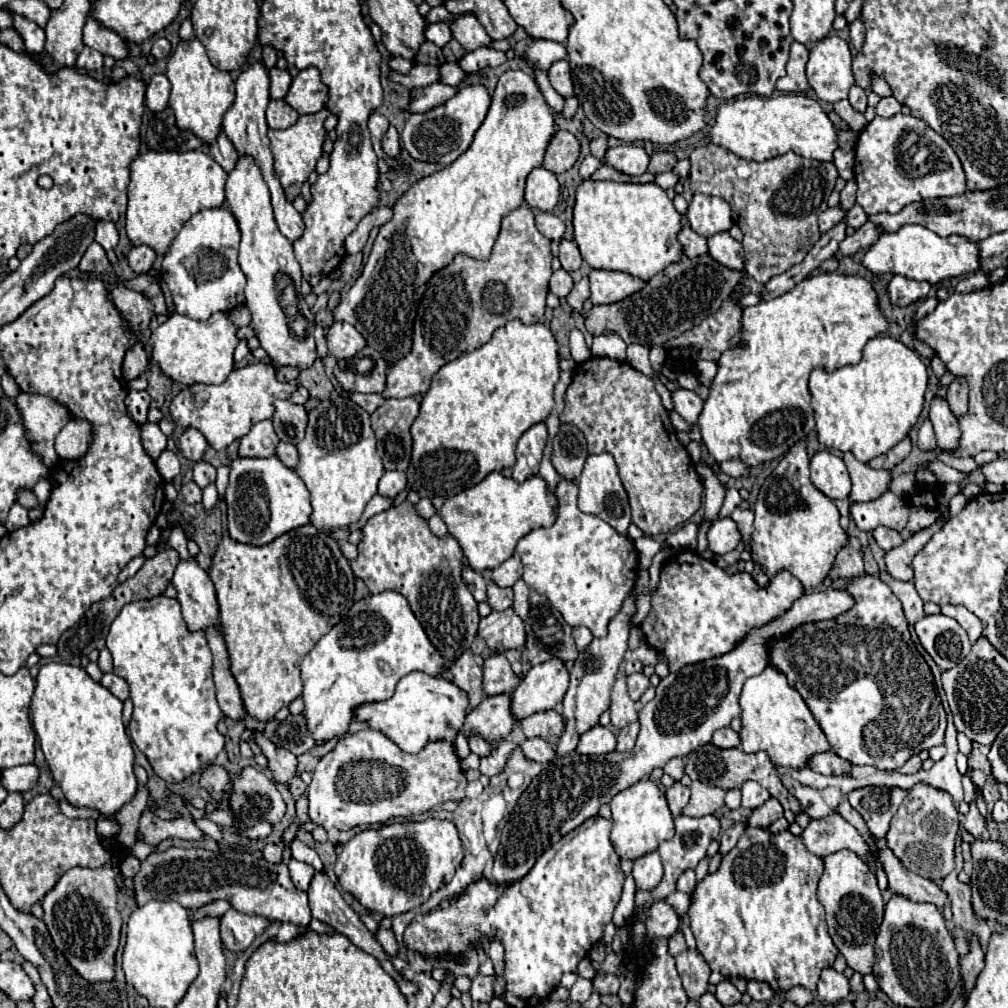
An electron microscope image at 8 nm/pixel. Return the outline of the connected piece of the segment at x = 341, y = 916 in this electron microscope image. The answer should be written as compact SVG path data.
M315 871L315 873L313 873L311 883L309 883L309 889L307 889L307 895L309 895L309 909L313 911L313 919L319 919L319 921L331 925L337 933L341 933L341 935L345 935L347 939L351 939L351 943L355 943L359 949L363 949L363 951L367 951L369 955L377 957L379 963L381 963L381 967L399 983L399 989L401 989L403 995L417 993L417 985L415 985L415 983L411 983L411 981L409 981L409 983L401 983L401 975L399 975L399 971L395 971L393 965L387 961L387 953L383 951L383 947L377 943L377 939L373 937L373 933L361 923L359 915L343 901L341 893L339 893L339 891L335 889L335 885L329 881L329 877L327 877L325 871Z

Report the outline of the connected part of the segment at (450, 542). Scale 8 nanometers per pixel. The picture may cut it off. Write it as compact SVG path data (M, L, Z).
M403 501L399 507L385 509L365 523L359 555L351 561L351 569L365 581L371 593L399 591L405 595L429 641L445 659L453 661L469 651L479 623L477 601L461 579L463 561L459 543L453 537L435 537L415 507Z

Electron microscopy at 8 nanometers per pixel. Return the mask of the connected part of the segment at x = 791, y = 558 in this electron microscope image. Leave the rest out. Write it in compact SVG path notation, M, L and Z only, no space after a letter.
M801 439L785 453L759 491L755 503L753 559L769 571L769 577L779 569L789 569L805 589L813 589L827 577L837 551L845 543L849 543L849 535L839 525L835 503L809 479L807 439Z

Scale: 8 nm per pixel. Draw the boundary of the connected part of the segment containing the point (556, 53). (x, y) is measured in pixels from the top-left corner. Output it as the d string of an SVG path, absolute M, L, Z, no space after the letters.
M537 39L533 41L533 45L525 51L523 55L531 67L539 67L543 71L549 69L551 63L559 61L559 59L565 59L567 57L567 51L561 43L557 41L547 41L547 39Z

